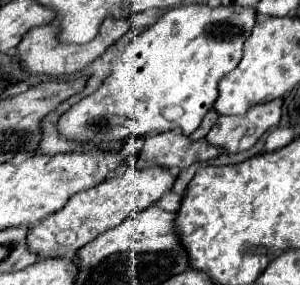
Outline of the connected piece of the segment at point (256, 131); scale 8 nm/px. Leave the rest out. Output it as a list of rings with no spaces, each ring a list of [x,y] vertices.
[[[281,99],[265,105],[251,107],[245,115],[225,115],[217,119],[217,125],[205,137],[211,145],[221,147],[227,155],[239,153],[255,145],[255,141],[271,127],[279,123]]]

